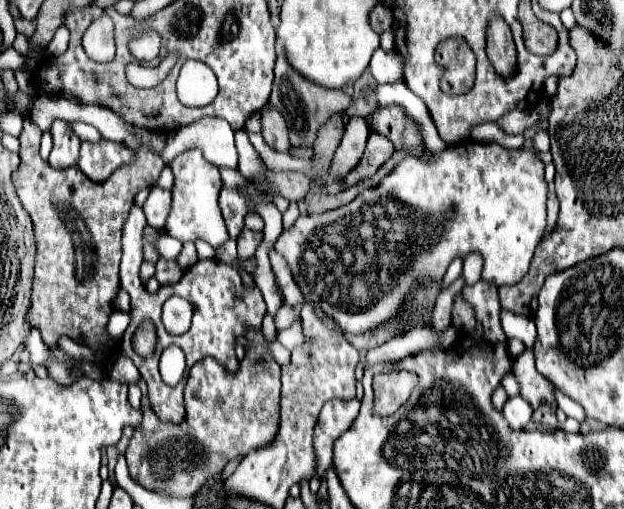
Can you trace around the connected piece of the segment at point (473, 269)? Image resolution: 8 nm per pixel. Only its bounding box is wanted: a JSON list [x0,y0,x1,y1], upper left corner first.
[462,254,482,286]

